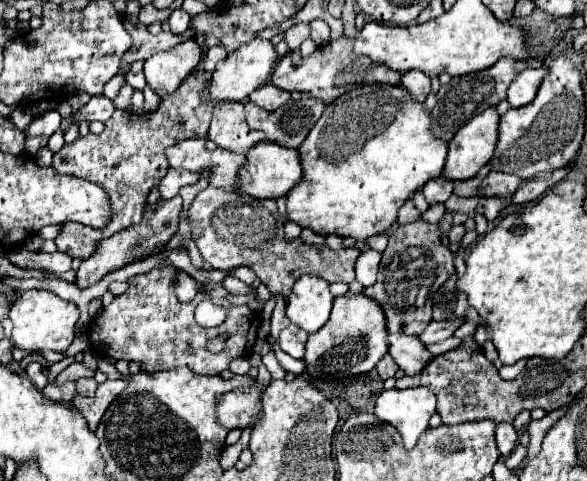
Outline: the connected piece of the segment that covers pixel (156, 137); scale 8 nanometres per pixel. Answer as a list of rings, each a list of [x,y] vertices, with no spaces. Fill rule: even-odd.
[[[194,70],[176,92],[166,94],[160,100],[158,110],[144,114],[116,110],[110,120],[106,120],[106,128],[102,134],[88,134],[84,138],[78,138],[76,142],[62,146],[54,154],[52,168],[58,174],[71,174],[74,178],[94,182],[104,188],[112,200],[112,224],[104,228],[104,232],[94,232],[92,228],[84,228],[80,224],[62,224],[62,232],[54,240],[60,252],[72,258],[86,260],[96,252],[102,238],[140,224],[148,192],[156,184],[160,184],[160,180],[168,172],[168,162],[164,154],[166,148],[186,138],[204,138],[208,132],[208,120],[214,102],[208,100],[204,88],[208,88],[210,80],[212,72]]]

